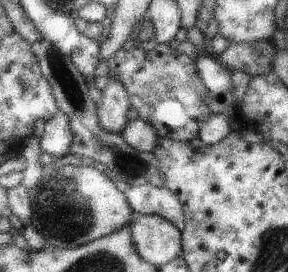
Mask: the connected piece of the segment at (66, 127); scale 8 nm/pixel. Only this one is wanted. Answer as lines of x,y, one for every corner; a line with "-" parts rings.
56,112
50,120
45,122
44,134
40,138
41,152
64,158
72,154
74,134
70,127
68,116
64,112

